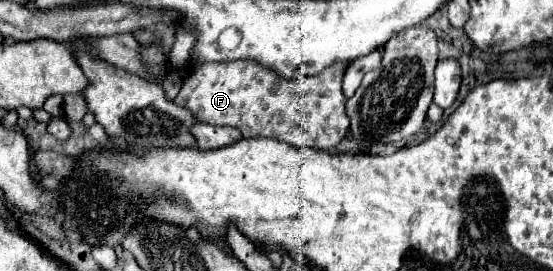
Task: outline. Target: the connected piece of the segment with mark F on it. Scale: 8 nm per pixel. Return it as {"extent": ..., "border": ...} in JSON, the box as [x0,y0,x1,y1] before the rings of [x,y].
{"extent":[174,60,350,150],"border":[[[252,60],[202,62],[186,76],[174,102],[196,112],[198,120],[206,124],[238,128],[244,138],[262,136],[294,146],[330,150],[342,142],[350,126],[344,112],[346,96],[342,94],[346,68],[346,64],[338,62],[306,78],[306,84],[296,84],[296,80],[280,78],[270,68]]]}

